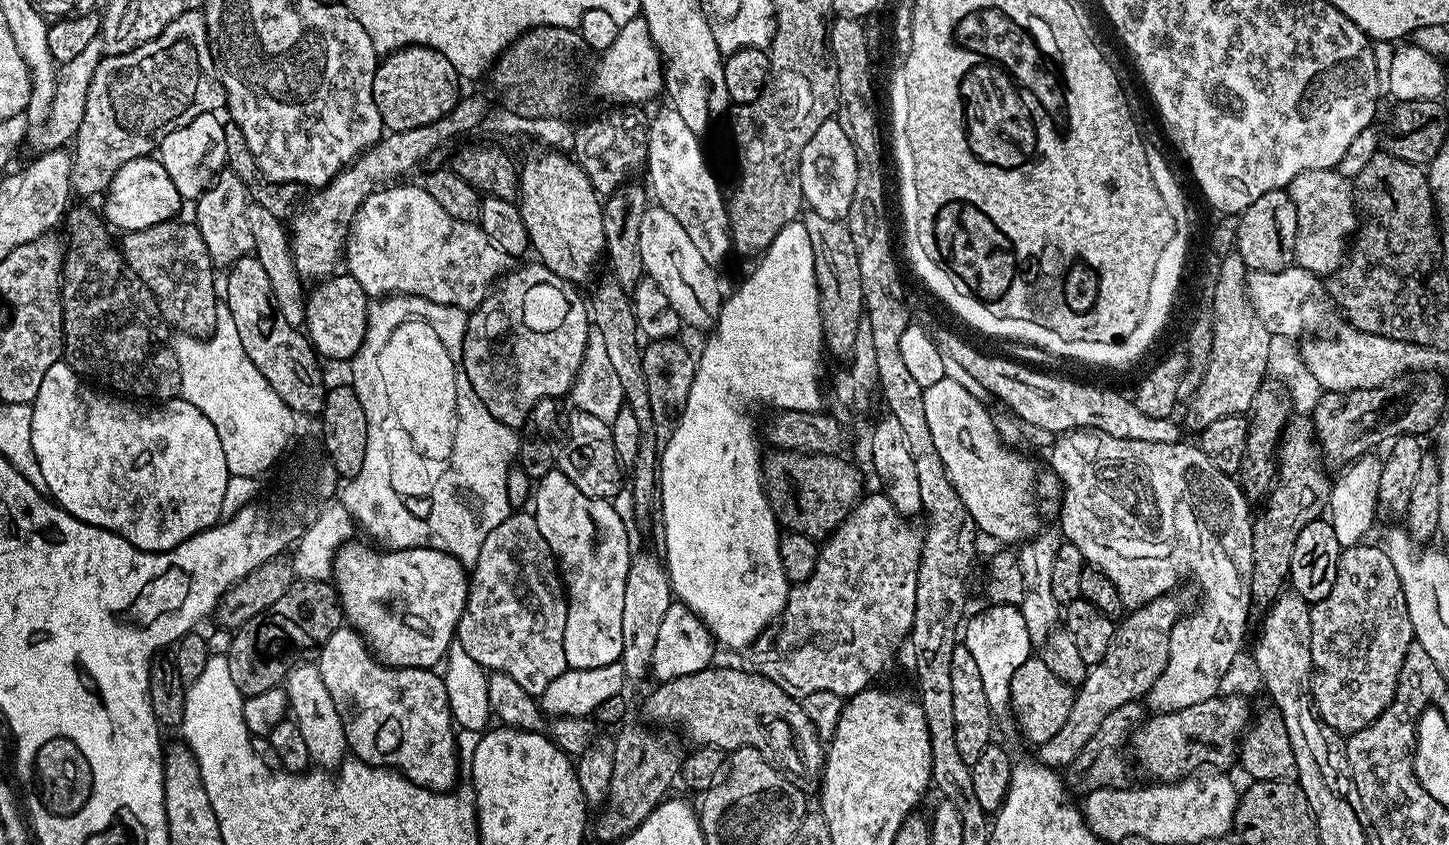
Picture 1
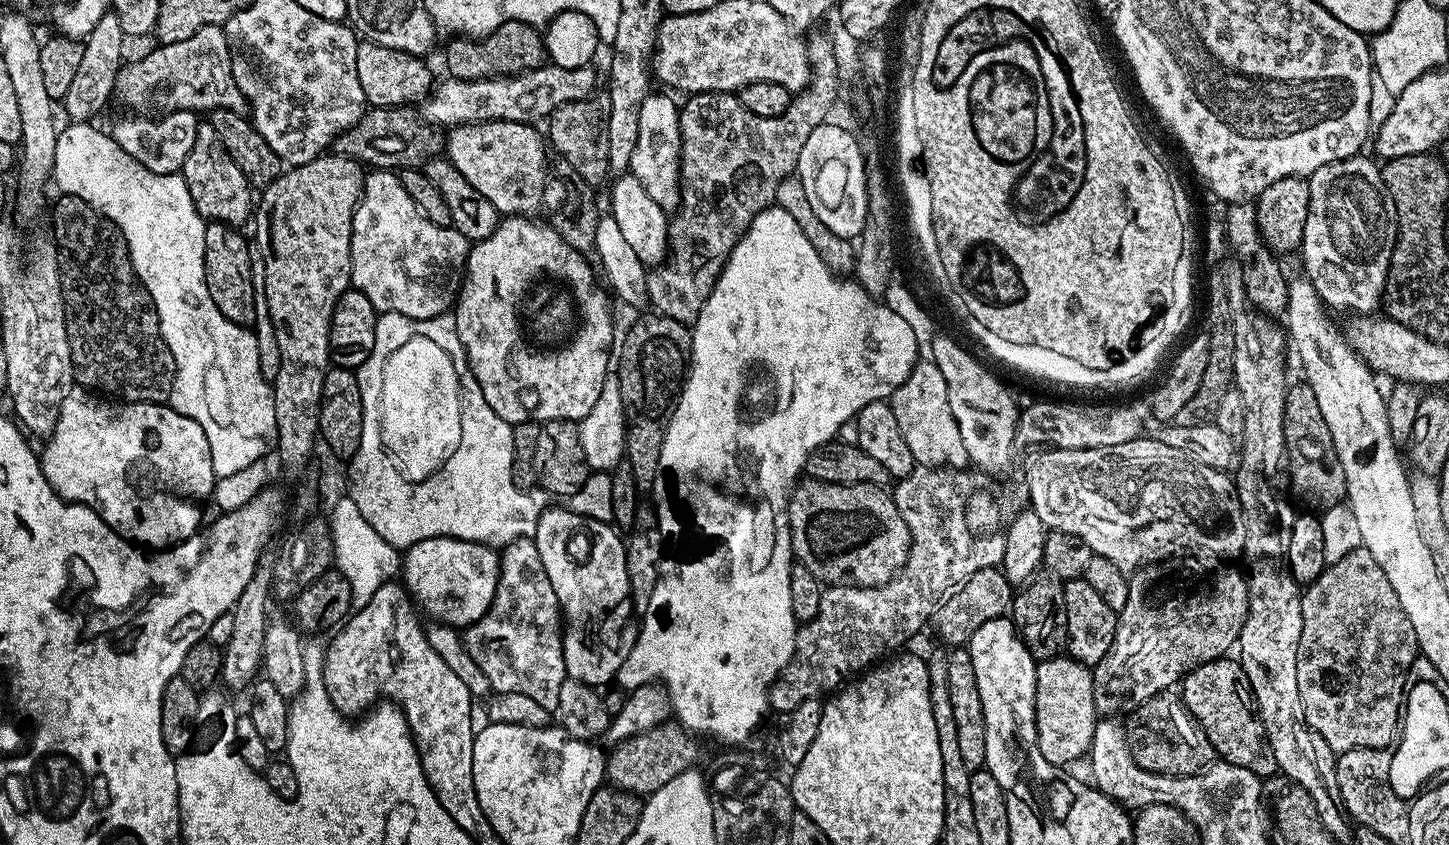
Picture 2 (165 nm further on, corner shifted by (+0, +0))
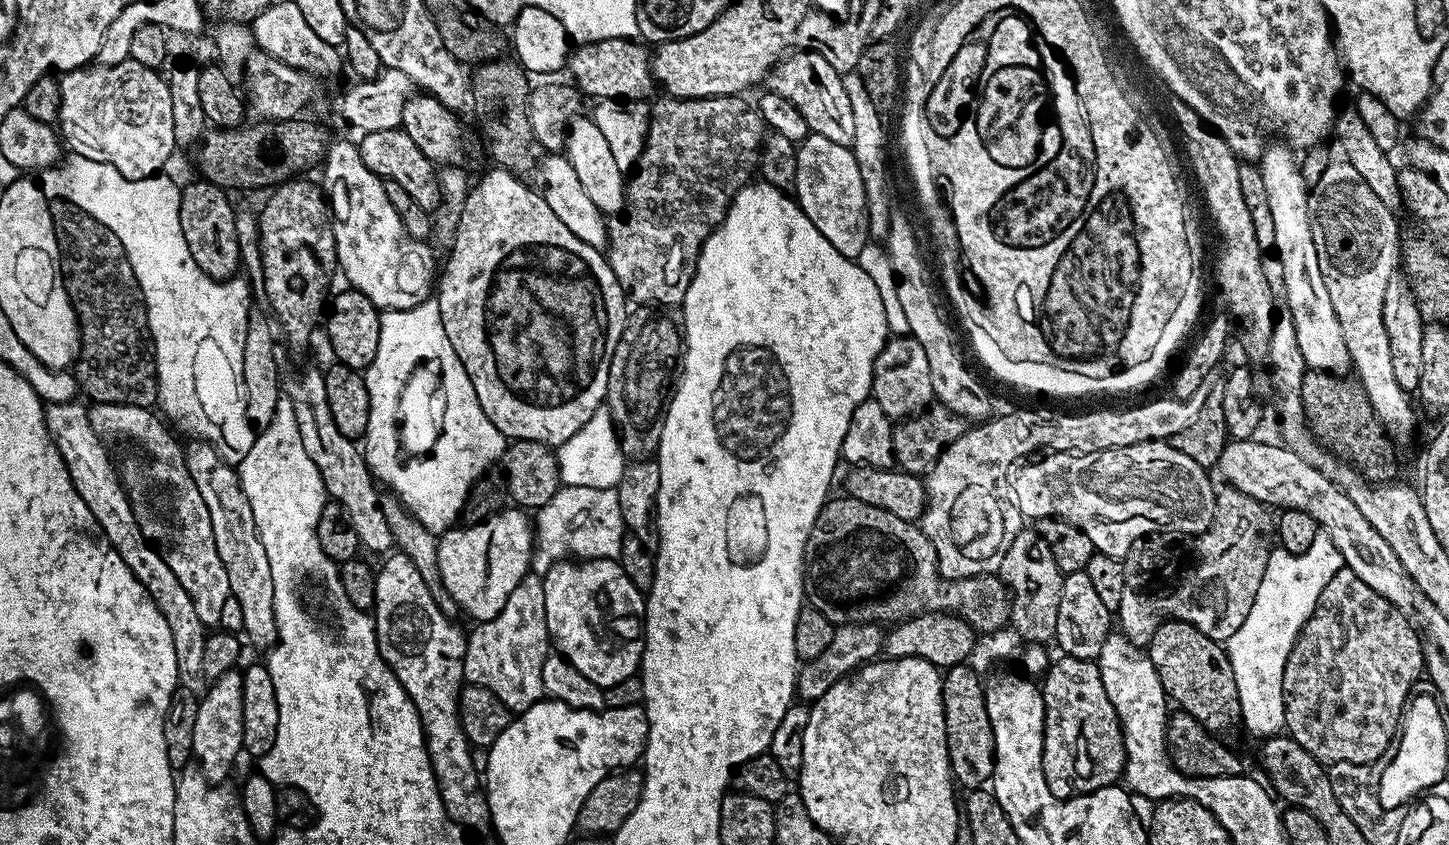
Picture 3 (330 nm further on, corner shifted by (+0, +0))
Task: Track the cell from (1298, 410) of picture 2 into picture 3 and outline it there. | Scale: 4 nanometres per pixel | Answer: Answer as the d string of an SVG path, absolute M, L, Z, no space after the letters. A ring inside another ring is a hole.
M1315 370L1305 371L1302 378L1302 390L1300 397L1304 403L1304 418L1308 422L1309 428L1316 433L1317 437L1331 451L1339 454L1347 463L1351 464L1365 480L1369 482L1388 482L1393 479L1396 472L1396 451L1397 445L1391 436L1384 430L1384 425L1374 414L1364 388L1355 379L1350 380L1340 374L1330 372L1318 372Z

